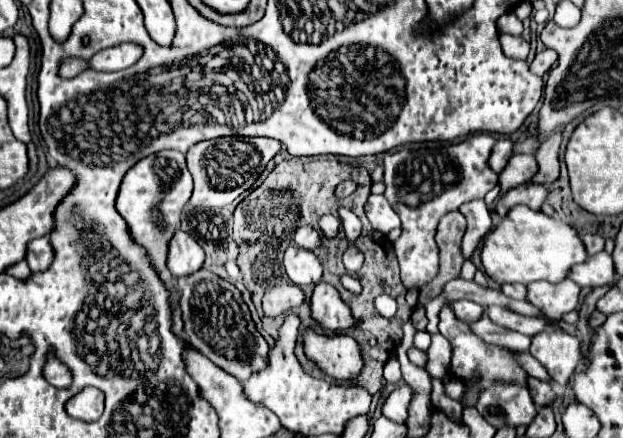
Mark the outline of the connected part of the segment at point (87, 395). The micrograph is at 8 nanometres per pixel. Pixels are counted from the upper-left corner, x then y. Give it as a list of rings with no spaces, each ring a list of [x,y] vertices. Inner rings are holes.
[[[86,386],[76,396],[72,396],[66,404],[66,410],[72,418],[78,420],[98,420],[104,412],[104,394],[98,388]]]

